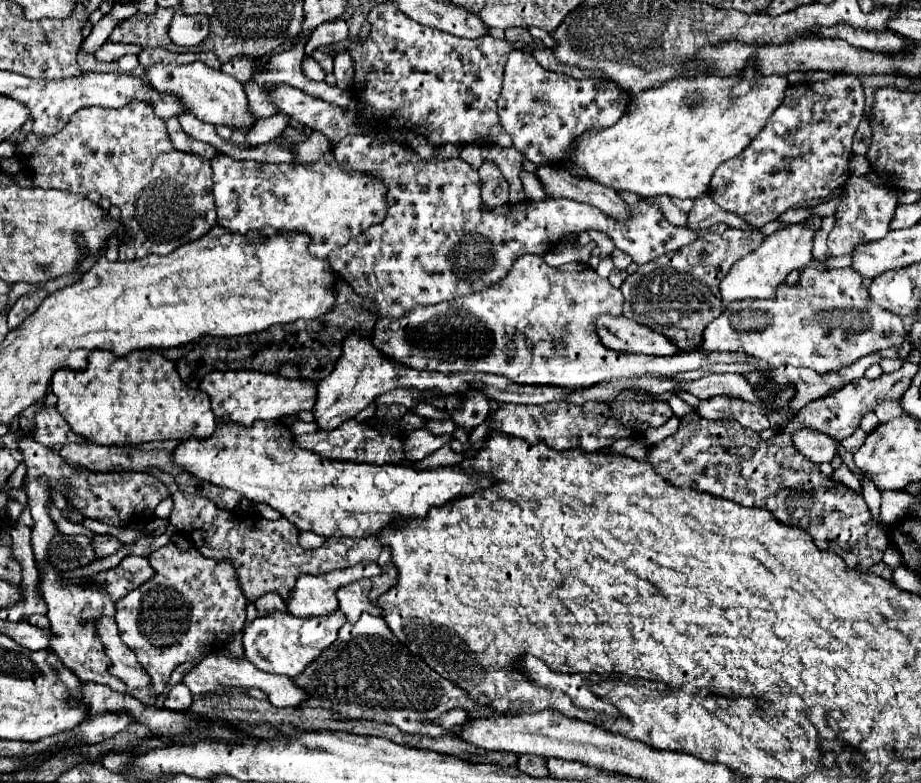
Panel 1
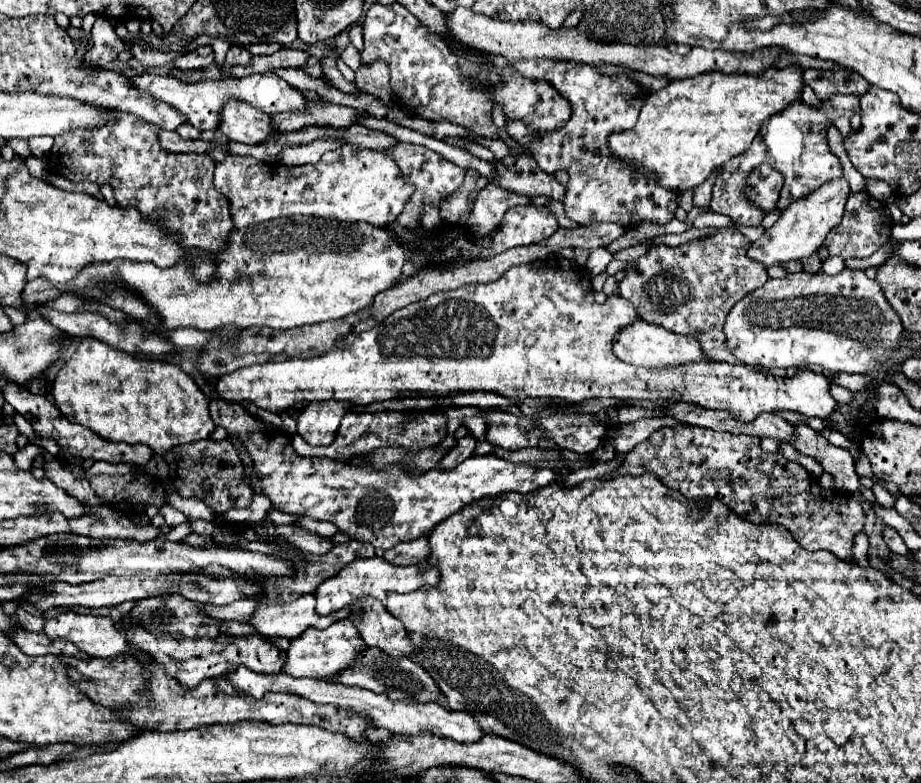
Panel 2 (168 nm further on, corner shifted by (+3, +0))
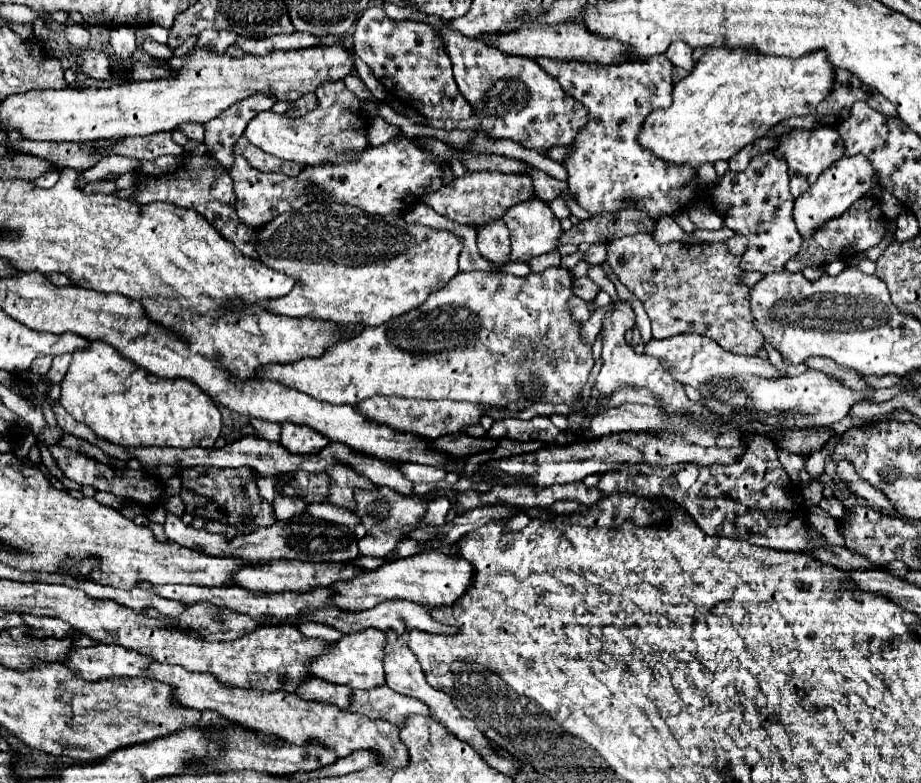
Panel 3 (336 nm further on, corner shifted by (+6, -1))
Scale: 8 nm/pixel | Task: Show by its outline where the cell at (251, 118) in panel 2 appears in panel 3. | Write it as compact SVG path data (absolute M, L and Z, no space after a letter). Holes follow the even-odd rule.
M333 82L327 86L319 86L315 90L319 102L315 110L307 112L301 118L287 118L285 114L275 112L261 112L257 114L243 136L247 140L261 148L263 152L277 156L281 160L299 162L303 166L321 166L321 164L333 164L337 156L347 156L353 160L355 156L349 156L349 152L361 154L365 148L369 148L367 142L367 130L369 130L369 116L361 108L361 100L345 88L343 82Z

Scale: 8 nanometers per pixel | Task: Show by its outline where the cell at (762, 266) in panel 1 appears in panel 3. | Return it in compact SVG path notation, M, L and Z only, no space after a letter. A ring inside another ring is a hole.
M843 156L839 162L835 162L831 168L827 168L815 182L813 186L803 192L795 200L793 208L793 218L797 224L797 230L803 238L809 238L819 226L823 226L827 220L841 216L853 202L857 202L861 196L865 196L873 186L877 184L877 172L871 166L871 162L863 156Z

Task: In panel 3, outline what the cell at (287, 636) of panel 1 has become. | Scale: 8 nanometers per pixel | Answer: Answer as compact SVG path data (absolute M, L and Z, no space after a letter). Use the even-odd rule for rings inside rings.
M369 628L365 632L347 634L341 640L333 642L327 654L321 654L319 658L315 658L315 662L311 662L311 674L315 678L323 678L333 684L345 684L351 688L371 690L375 686L383 686L385 684L385 670L383 670L385 644L387 644L387 636L383 634L383 630Z

